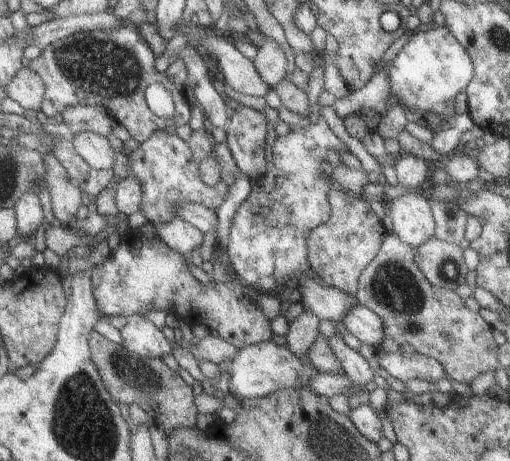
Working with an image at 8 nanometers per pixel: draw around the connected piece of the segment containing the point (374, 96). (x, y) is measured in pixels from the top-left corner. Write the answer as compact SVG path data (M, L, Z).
M385 65L371 76L371 80L356 91L349 91L347 96L336 99L332 105L337 116L346 116L359 112L362 108L371 108L382 117L387 115L391 104L391 85L389 72L385 72Z

